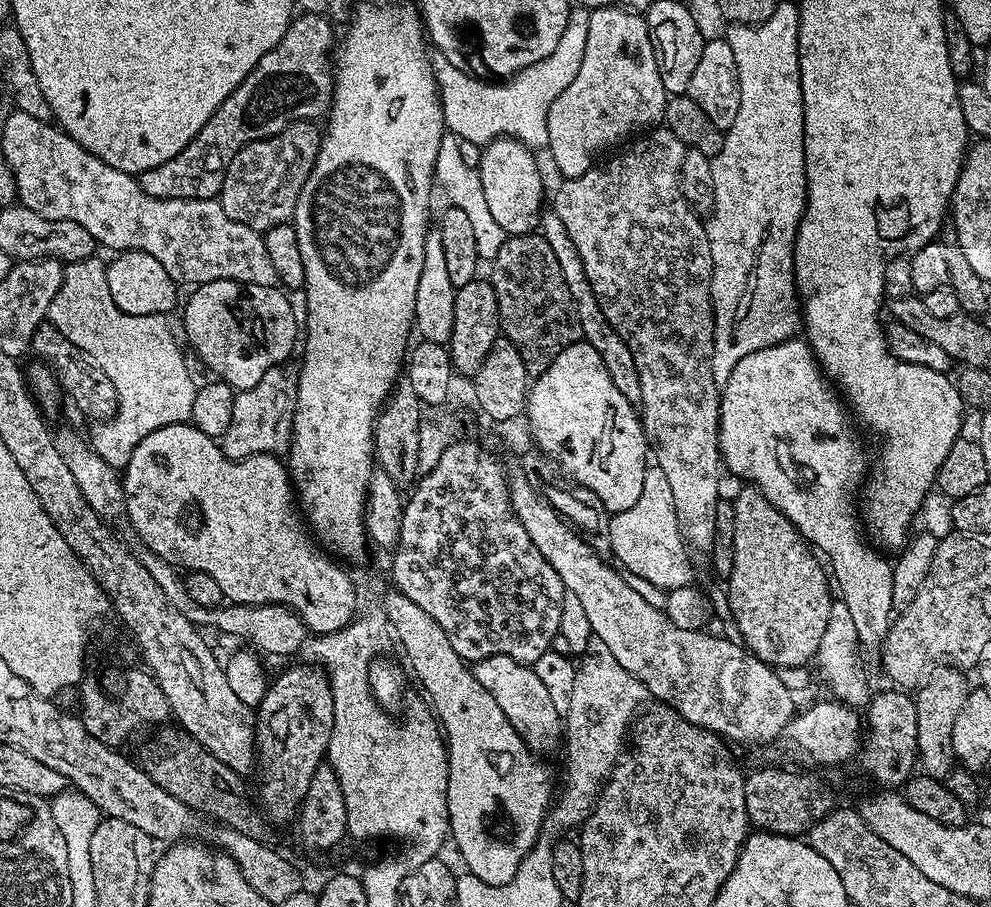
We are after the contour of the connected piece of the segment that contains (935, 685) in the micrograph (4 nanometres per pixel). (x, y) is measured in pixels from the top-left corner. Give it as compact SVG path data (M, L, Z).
M941 667L933 671L915 689L916 721L918 722L918 746L916 754L923 775L933 776L936 780L947 781L952 773L956 755L954 754L954 721L962 711L970 691L970 683L965 673L957 667Z

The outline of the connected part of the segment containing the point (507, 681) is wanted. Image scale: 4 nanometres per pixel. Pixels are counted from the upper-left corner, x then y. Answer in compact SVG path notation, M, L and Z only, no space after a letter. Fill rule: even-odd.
M491 656L475 661L474 671L478 682L494 694L494 702L502 706L502 714L514 726L514 730L526 742L526 746L537 754L552 752L562 744L562 715L554 708L553 699L545 683L538 678L532 666L518 662L509 656Z

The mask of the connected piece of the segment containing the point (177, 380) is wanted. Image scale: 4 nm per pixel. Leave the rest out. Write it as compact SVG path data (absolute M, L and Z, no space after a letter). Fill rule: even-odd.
M99 258L91 260L73 260L64 269L62 286L58 294L54 294L54 302L50 302L50 310L46 317L47 323L53 324L74 346L78 346L96 365L114 382L116 391L116 412L106 421L91 425L90 443L92 451L120 470L127 464L130 454L146 438L146 434L154 434L162 426L182 424L192 419L192 407L196 401L197 381L192 381L192 372L180 353L180 344L172 333L163 315L135 317L134 314L123 313L114 304L107 285L105 261Z

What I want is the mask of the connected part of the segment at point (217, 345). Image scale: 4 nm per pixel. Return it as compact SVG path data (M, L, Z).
M219 280L218 282L199 285L193 292L196 293L194 293L188 301L185 299L182 304L182 310L184 308L184 332L188 335L188 340L192 343L193 350L200 355L201 362L213 372L211 375L223 380L224 383L230 385L234 390L258 386L258 382L262 382L262 374L266 374L266 370L270 370L274 366L285 363L285 361L291 357L288 355L291 354L292 347L294 347L295 344L297 347L296 312L292 309L291 302L288 301L289 293L287 291L281 290L276 286L258 286L257 284L240 284L236 280Z

